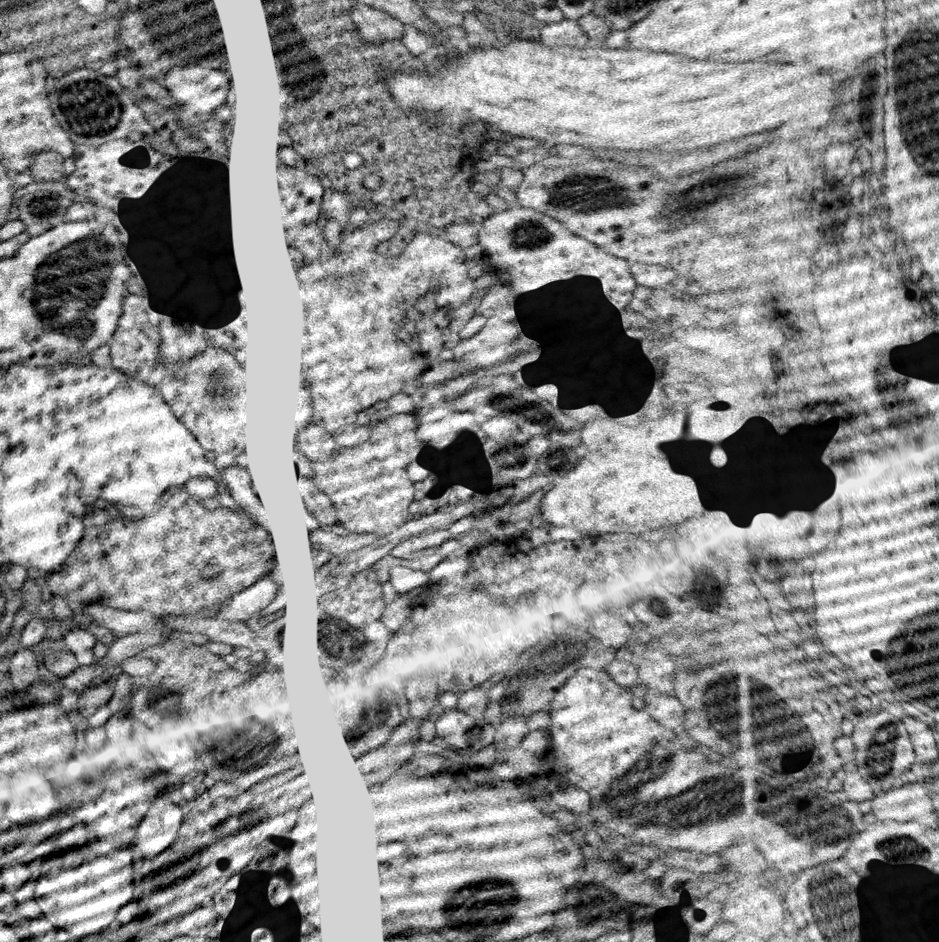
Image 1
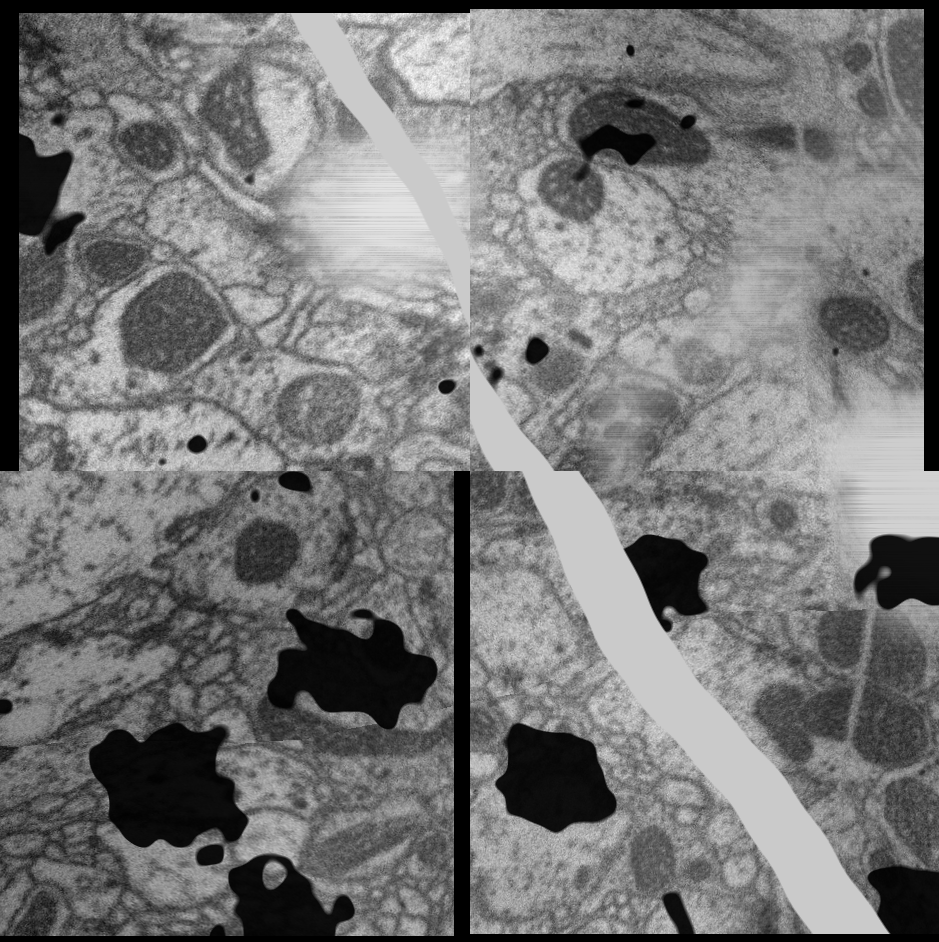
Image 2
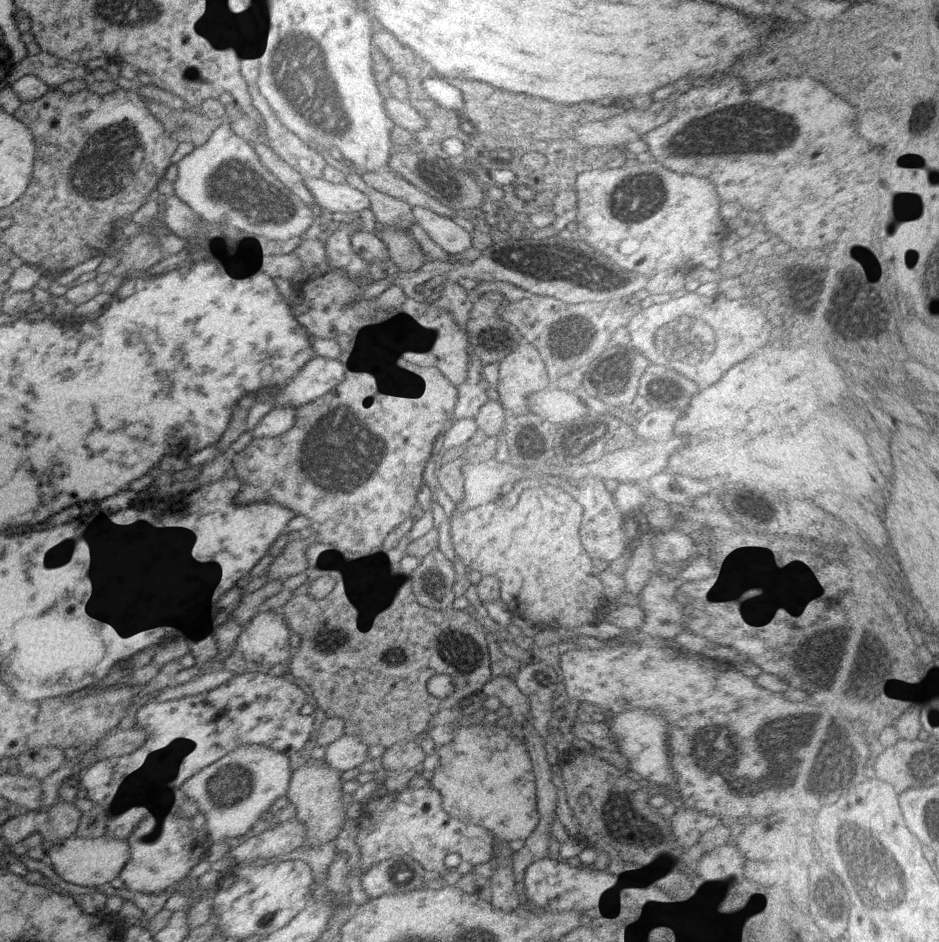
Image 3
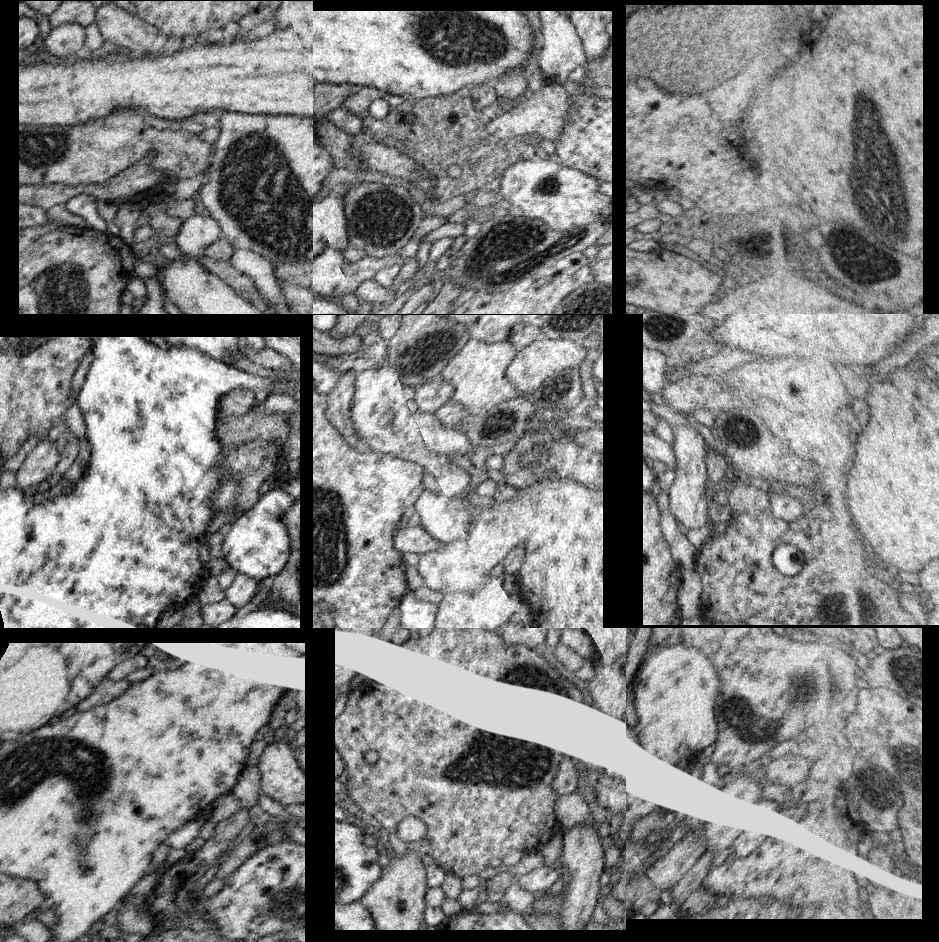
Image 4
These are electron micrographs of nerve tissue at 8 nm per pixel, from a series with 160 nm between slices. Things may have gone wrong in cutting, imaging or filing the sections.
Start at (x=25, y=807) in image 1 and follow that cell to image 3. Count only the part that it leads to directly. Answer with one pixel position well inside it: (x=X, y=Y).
(x=252, y=710)

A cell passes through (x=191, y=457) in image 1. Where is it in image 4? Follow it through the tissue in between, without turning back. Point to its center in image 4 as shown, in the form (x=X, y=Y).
(x=32, y=619)

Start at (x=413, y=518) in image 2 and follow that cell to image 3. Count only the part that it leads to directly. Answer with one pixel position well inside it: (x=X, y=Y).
(x=451, y=478)

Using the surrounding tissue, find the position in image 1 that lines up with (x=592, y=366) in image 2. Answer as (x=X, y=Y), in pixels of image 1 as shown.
(x=503, y=402)

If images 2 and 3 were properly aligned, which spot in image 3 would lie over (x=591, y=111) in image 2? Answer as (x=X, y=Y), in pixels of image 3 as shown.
(x=698, y=121)

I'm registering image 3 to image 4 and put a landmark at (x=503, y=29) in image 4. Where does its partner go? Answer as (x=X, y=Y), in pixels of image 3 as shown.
(x=621, y=34)

